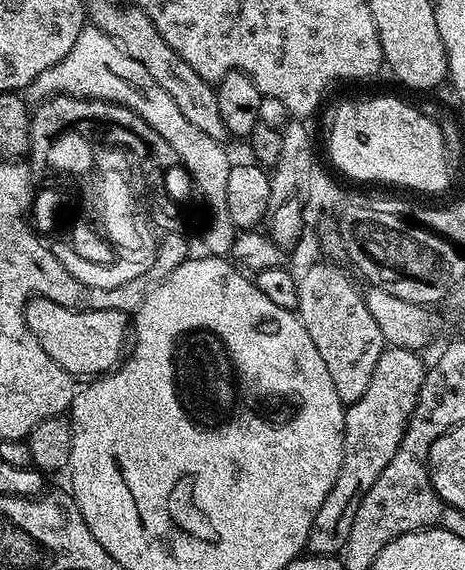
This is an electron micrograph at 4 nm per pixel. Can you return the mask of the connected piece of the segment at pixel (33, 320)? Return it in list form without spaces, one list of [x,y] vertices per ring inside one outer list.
[[[36,295],[30,298],[24,309],[24,321],[43,351],[73,377],[103,375],[122,360],[129,335],[129,317],[126,315],[119,309],[71,309]]]

